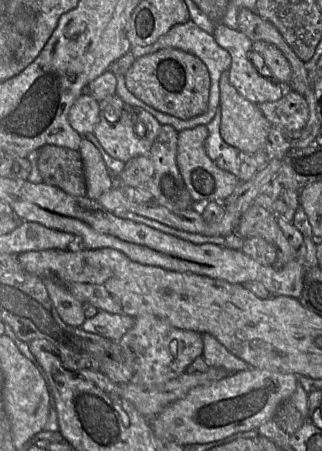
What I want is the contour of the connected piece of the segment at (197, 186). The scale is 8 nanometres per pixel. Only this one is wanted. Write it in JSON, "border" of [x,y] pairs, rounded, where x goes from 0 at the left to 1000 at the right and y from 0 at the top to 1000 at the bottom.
{"border":[[[640,277],[609,279],[553,293],[550,366],[575,410],[609,450],[609,461],[665,446],[696,446],[727,426],[748,404],[727,386],[680,373],[643,344],[637,313],[646,304]]]}

